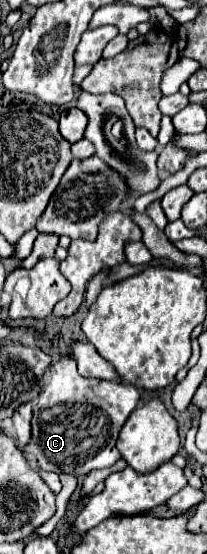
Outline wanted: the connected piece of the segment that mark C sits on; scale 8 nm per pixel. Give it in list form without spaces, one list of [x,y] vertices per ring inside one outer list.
[[[71,356],[53,362],[47,368],[45,384],[33,406],[31,440],[25,454],[35,458],[41,470],[87,476],[91,470],[113,466],[121,454],[115,446],[119,430],[139,404],[139,390],[125,382],[107,382],[83,378]]]

